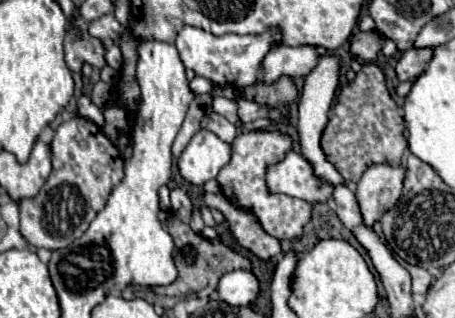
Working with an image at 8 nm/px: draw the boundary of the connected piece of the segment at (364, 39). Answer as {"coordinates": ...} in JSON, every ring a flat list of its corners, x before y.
{"coordinates":[[358,31,354,37,352,37,352,43,350,43,350,51,354,55,358,55,360,59,364,59,366,63,374,61,376,55,380,53,384,45,384,35,380,31]]}

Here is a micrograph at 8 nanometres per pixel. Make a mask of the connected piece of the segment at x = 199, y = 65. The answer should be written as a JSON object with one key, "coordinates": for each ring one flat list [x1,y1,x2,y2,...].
{"coordinates":[[184,25,182,31,176,37,176,49,180,53,180,59,186,69,192,69,200,77,212,79,216,85,234,85,238,89,244,89,258,79,258,69,262,57,274,47,274,43,280,41,280,35,276,31,266,31,262,35,236,35,226,33,222,37,216,37,204,29,196,29,192,25]]}

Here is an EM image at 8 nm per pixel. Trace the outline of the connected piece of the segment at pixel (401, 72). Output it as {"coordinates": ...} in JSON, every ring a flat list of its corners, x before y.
{"coordinates":[[408,49,404,53,400,53,400,59,396,63,396,75,400,81,408,81,414,79,422,73,422,69,426,67,426,63,430,61,432,51,430,49]]}

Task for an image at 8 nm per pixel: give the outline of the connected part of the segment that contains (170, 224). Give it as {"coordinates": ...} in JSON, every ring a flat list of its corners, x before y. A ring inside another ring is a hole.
{"coordinates":[[160,213,160,219,162,219,162,225,166,227,166,231,174,237,174,243,176,243,174,257,176,257,176,267,178,267,178,279,176,279,174,285,176,285,176,291,180,295,192,295,192,293,195,293,200,296,209,296,216,289,218,279,224,273,230,273,234,269,248,271,252,267,246,257,242,257,240,253,236,253,234,249,230,249,228,245,224,245,220,241,214,241,214,245,212,245,208,239,196,235,190,229,190,225,182,223,172,213],[204,251,206,251,206,260,204,259]]}

